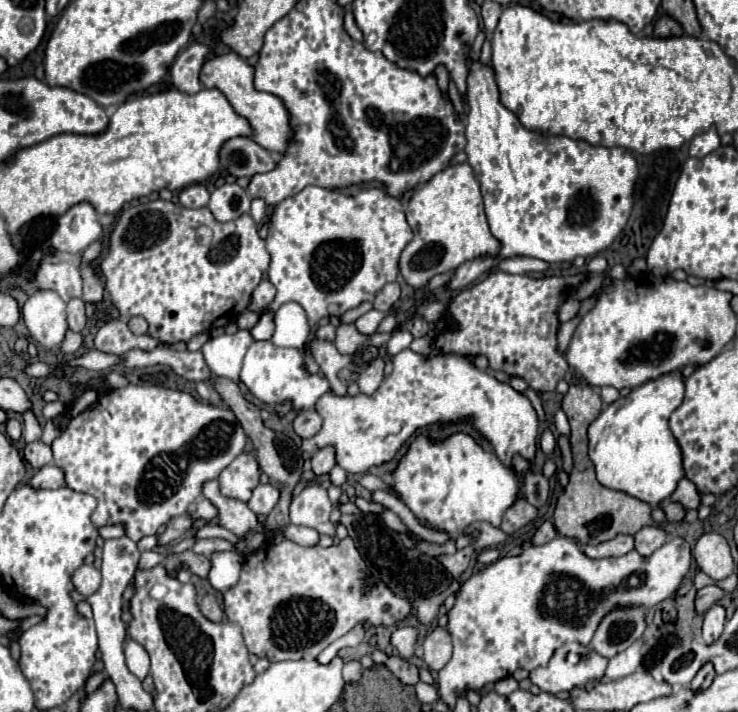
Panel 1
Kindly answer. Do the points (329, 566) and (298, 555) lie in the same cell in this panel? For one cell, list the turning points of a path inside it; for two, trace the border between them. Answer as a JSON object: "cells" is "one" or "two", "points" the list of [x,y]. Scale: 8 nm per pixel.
{"cells":"one","points":[[313,557]]}

